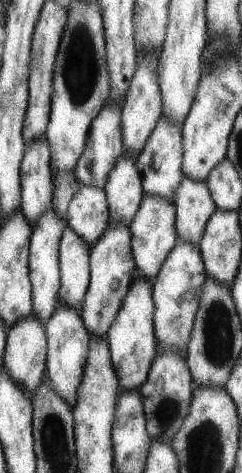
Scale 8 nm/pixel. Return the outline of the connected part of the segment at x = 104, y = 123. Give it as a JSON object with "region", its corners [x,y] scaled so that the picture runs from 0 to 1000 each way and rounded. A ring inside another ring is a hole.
{"region":[[[496,218],[434,222],[434,226],[409,233],[409,239],[384,249],[384,256],[376,256],[368,281],[360,281],[360,298],[351,298],[351,311],[343,311],[343,323],[318,336],[310,353],[302,353],[302,370],[310,370],[318,387],[368,391],[368,395],[401,395],[401,400],[430,404],[434,395],[426,391],[434,391],[434,378],[442,378],[467,345],[500,328],[504,302],[492,268],[500,226],[504,220]]]}

